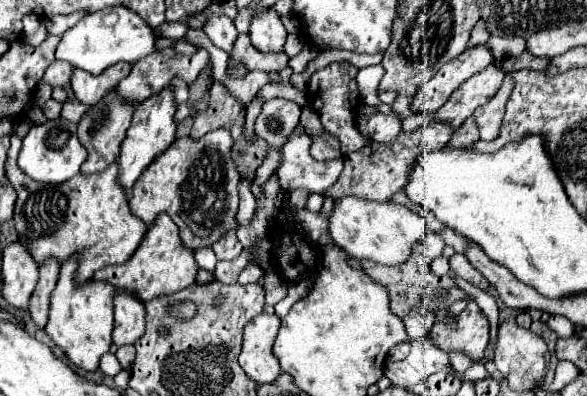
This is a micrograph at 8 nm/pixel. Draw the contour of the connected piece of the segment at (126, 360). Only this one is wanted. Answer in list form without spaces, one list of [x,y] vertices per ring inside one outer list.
[[[130,345],[130,347],[120,347],[118,351],[116,351],[116,357],[118,357],[118,361],[120,361],[120,365],[124,367],[124,369],[130,369],[130,365],[132,365],[132,359],[134,359],[134,347]]]

